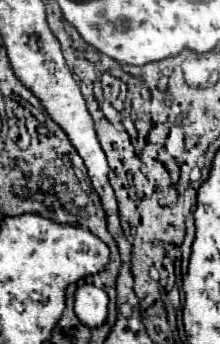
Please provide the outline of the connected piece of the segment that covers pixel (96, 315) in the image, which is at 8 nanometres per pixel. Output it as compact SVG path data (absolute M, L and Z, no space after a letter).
M82 284L74 292L74 310L82 324L100 326L108 316L108 296L94 284Z

